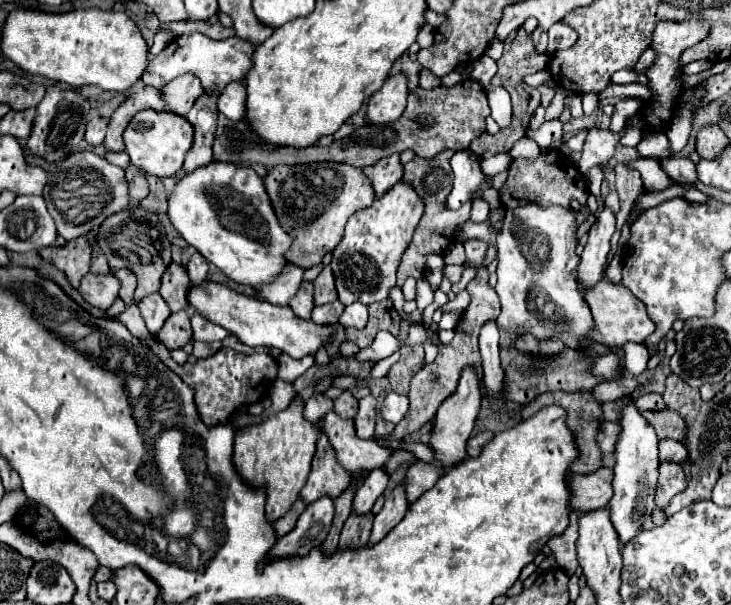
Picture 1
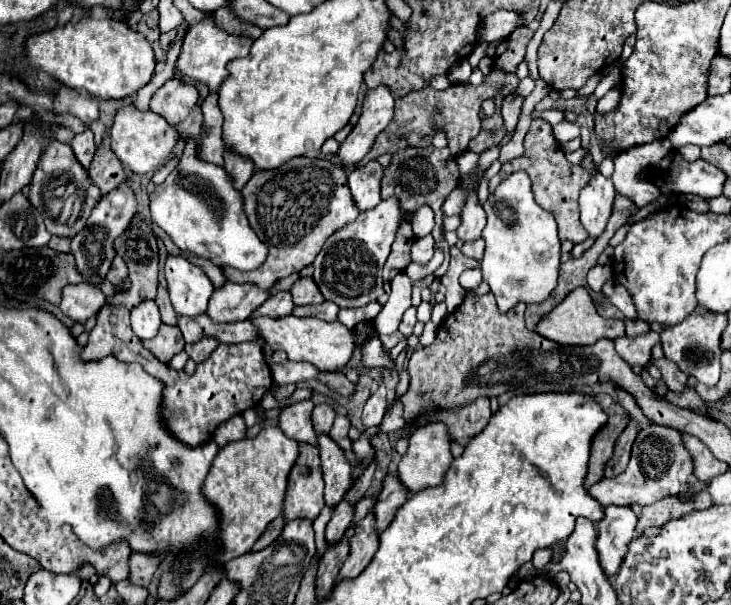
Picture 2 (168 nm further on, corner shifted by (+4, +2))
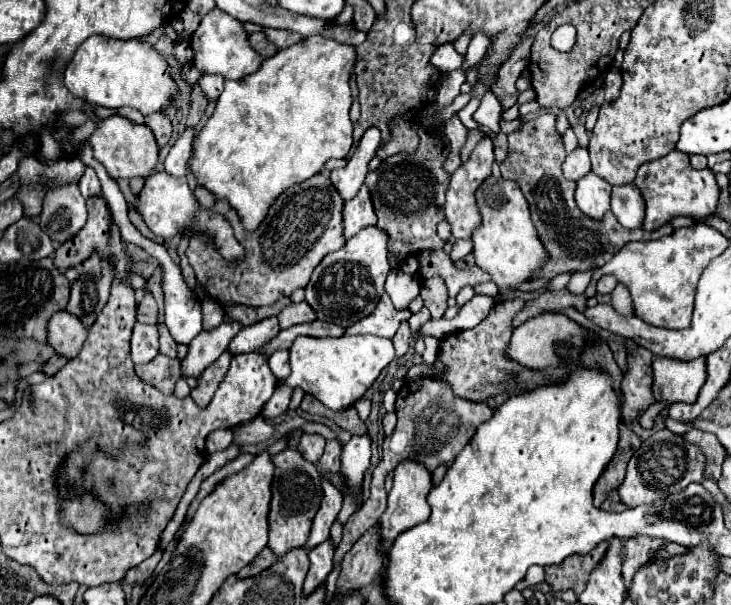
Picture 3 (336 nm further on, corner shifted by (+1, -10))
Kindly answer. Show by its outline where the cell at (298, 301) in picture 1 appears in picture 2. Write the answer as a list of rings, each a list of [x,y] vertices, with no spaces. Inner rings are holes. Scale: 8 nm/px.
[[[278,292],[274,296],[270,296],[260,308],[256,308],[250,316],[256,318],[256,316],[272,316],[272,318],[282,318],[282,316],[288,316],[292,312],[294,304],[292,304],[292,296],[290,292]]]

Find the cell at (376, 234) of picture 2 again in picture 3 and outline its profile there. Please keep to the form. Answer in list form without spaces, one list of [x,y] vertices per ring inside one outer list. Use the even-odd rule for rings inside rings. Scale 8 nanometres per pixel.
[[[367,226],[359,234],[347,240],[347,244],[335,252],[329,252],[325,260],[313,270],[309,284],[305,286],[305,300],[323,322],[333,322],[343,328],[369,316],[385,292],[385,278],[391,270],[387,260],[389,234],[377,226]]]

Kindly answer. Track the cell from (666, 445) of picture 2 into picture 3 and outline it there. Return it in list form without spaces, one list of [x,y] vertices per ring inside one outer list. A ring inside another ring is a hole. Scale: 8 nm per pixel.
[[[663,428],[643,440],[641,448],[631,456],[627,466],[627,476],[619,486],[619,498],[627,508],[635,508],[639,504],[653,504],[655,500],[663,500],[669,494],[677,494],[687,488],[691,482],[703,480],[705,456],[695,446],[683,440],[683,436]]]

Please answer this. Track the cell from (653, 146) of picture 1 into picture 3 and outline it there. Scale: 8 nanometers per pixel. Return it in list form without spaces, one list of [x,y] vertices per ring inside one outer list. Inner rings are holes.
[[[633,182],[625,186],[613,186],[611,210],[623,226],[641,228],[641,220],[645,218],[645,200]]]

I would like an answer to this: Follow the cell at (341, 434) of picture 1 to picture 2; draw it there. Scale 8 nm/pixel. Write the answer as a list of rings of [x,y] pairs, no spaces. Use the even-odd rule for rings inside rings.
[[[326,434],[318,436],[320,442],[320,460],[324,472],[324,502],[326,506],[336,506],[344,494],[350,490],[350,466],[344,458],[344,452],[336,448]]]

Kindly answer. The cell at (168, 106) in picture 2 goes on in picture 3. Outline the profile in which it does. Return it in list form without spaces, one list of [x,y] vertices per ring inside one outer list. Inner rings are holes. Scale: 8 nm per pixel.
[[[155,112],[155,114],[145,116],[145,124],[153,130],[159,146],[165,146],[165,144],[171,140],[173,124],[171,124],[171,120],[169,120],[163,112]]]

